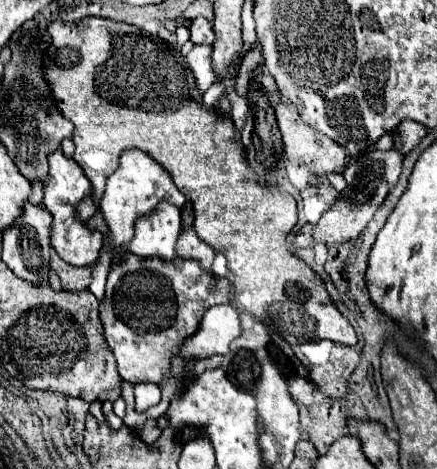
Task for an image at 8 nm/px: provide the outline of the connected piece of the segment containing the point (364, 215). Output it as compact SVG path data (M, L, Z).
M397 149L389 151L369 151L359 159L353 159L349 169L345 171L345 181L347 187L341 191L341 197L337 203L323 213L323 217L317 223L309 223L303 227L299 235L293 239L293 249L303 249L311 247L317 243L343 243L349 239L357 239L361 231L367 227L379 205L385 201L387 193L395 187L399 175L401 175L401 165L403 165L403 153Z

